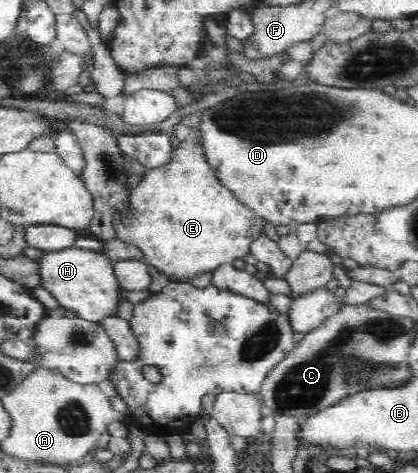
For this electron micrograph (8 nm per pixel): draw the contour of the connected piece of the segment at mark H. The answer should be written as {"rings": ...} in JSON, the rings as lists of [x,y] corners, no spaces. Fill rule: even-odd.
{"rings":[[[78,246],[66,250],[44,252],[39,260],[43,287],[57,299],[60,306],[73,310],[77,318],[101,323],[106,318],[118,318],[118,306],[126,291],[118,280],[115,261],[104,253]]]}

